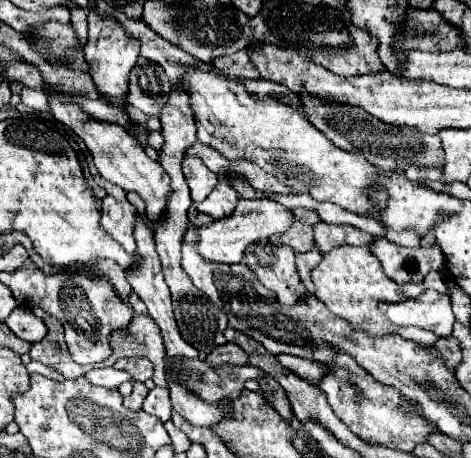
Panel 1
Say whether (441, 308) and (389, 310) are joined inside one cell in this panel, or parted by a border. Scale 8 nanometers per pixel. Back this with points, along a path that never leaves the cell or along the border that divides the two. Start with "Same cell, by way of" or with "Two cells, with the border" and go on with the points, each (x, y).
Same cell, by way of (415, 312)

